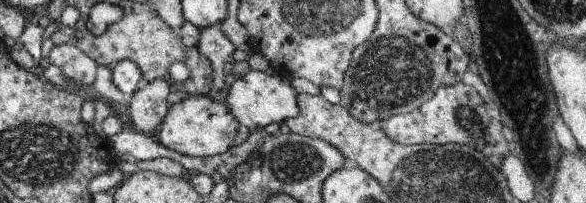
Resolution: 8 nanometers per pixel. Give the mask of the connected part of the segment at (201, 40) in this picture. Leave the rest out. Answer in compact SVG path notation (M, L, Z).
M218 25L198 29L198 41L195 46L200 54L210 61L212 69L212 87L214 87L214 77L216 81L222 81L222 65L228 63L228 57L232 57L235 47L223 35Z

